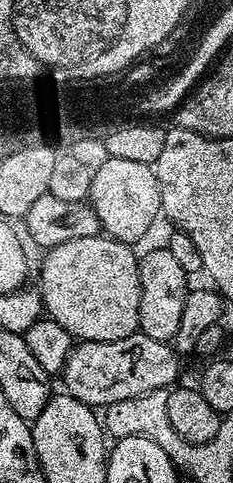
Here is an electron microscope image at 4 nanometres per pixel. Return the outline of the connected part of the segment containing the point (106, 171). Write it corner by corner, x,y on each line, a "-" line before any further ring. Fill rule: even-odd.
107,157
94,166
91,175
89,204
97,211
100,230
115,241
136,243
161,217
161,191
157,187
155,170
145,163
132,163
130,159

